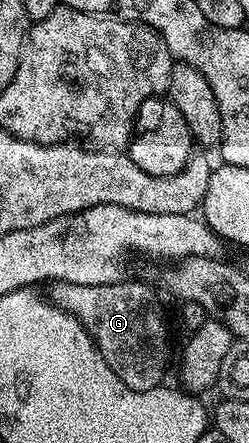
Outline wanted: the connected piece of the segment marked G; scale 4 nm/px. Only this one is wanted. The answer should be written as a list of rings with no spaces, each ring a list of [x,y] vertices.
[[[123,279],[118,284],[51,285],[51,299],[63,307],[92,335],[100,347],[100,358],[130,390],[145,392],[161,387],[164,371],[168,368],[168,324],[160,313],[156,296],[144,284],[130,284]]]

